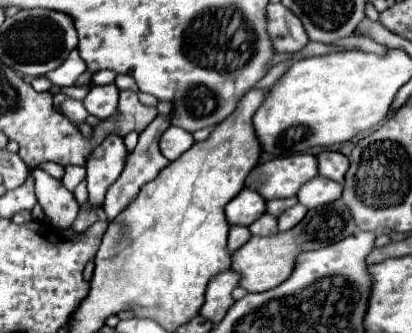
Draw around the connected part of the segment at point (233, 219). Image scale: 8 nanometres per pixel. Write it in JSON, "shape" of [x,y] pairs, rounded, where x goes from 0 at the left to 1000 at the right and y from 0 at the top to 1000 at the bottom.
{"shape":[[[604,565],[585,571],[546,619],[546,649],[551,649],[556,679],[604,679],[638,637],[643,637],[643,601],[624,577],[604,571]]]}

